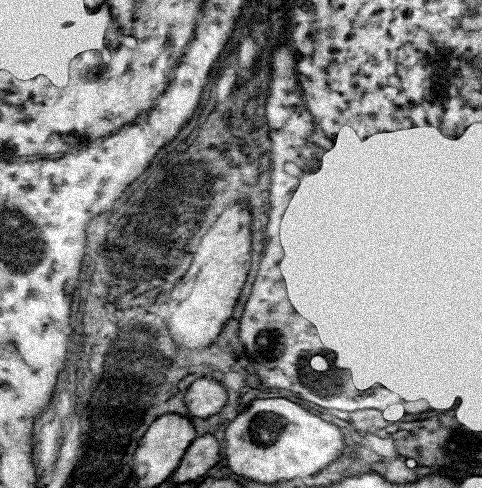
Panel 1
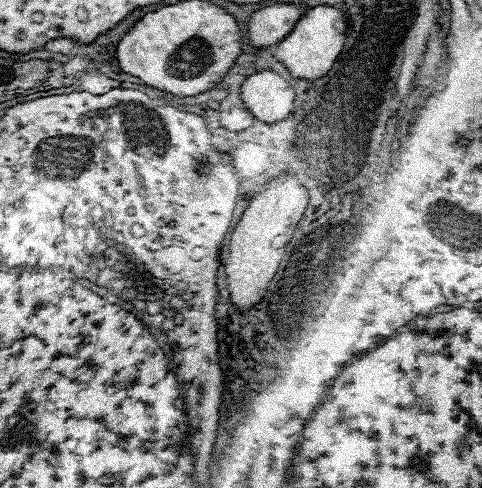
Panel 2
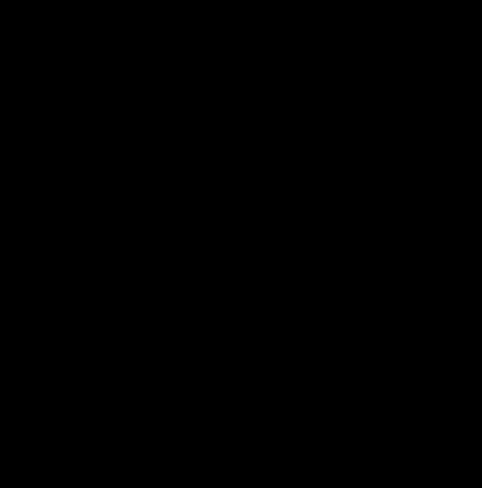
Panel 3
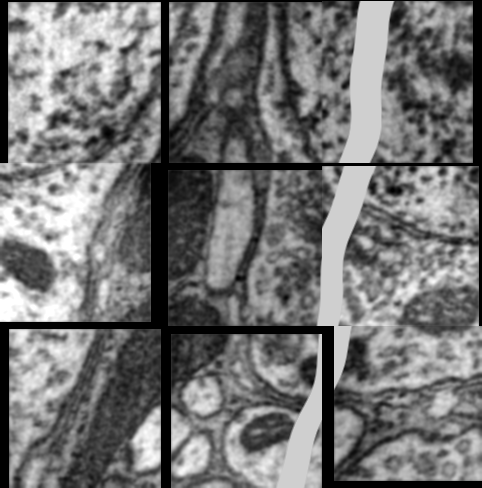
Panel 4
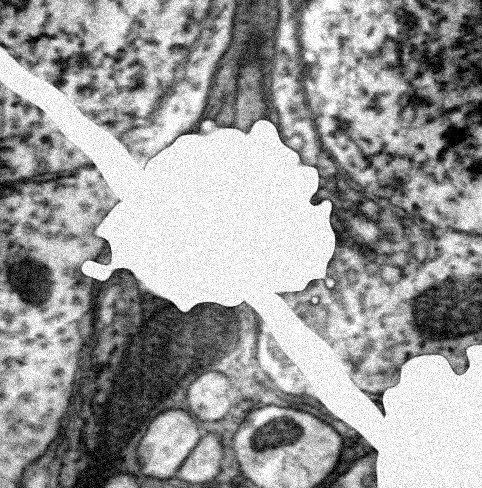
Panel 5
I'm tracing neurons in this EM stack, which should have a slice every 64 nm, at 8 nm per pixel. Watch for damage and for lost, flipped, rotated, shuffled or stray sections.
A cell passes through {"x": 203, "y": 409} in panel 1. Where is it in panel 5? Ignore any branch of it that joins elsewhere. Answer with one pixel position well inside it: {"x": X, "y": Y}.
{"x": 209, "y": 398}

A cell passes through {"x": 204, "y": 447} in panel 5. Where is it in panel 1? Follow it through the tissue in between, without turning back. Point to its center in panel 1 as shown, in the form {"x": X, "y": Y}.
{"x": 202, "y": 456}

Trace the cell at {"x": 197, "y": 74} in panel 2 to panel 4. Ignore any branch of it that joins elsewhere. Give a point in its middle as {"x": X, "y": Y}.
{"x": 273, "y": 448}

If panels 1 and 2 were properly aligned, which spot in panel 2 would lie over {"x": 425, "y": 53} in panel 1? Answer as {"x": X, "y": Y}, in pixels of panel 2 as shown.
{"x": 34, "y": 444}

